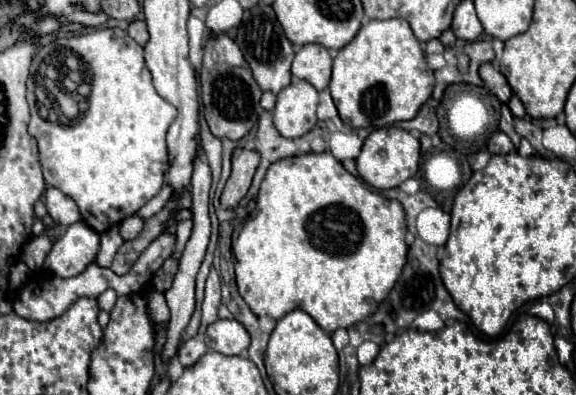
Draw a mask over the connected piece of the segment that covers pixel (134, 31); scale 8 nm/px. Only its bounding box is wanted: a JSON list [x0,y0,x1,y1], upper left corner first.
[128,20,148,46]

